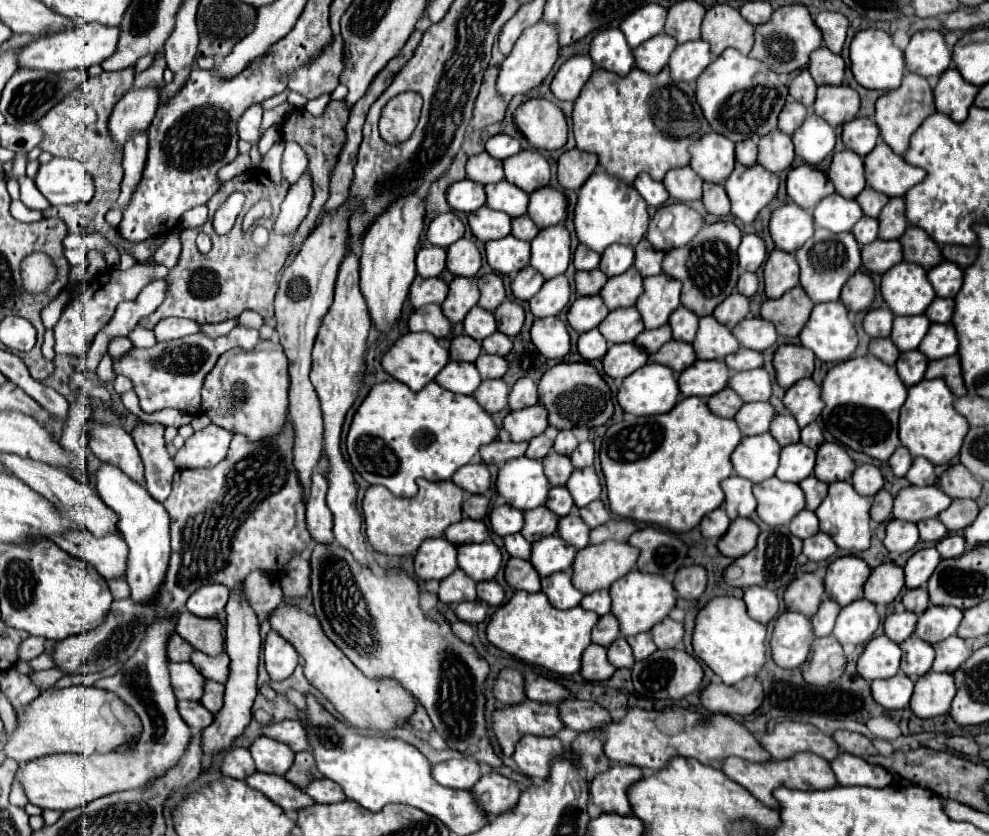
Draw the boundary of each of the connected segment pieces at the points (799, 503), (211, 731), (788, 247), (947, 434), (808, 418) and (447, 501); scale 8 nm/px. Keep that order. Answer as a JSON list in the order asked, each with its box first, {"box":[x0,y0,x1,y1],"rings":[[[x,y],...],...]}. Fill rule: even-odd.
[{"box":[753,476,805,526],"rings":[[[775,476],[755,484],[753,494],[757,498],[757,514],[769,526],[789,524],[805,508],[805,494],[799,484],[781,482]]]},{"box":[203,590,261,758],"rings":[[[241,590],[239,594],[231,594],[229,604],[225,608],[227,612],[227,654],[231,658],[229,666],[229,680],[225,684],[225,698],[223,698],[223,708],[219,714],[213,716],[213,722],[203,730],[203,752],[205,758],[213,758],[217,750],[225,750],[231,746],[231,742],[243,734],[245,726],[251,720],[251,706],[257,696],[257,664],[259,664],[259,652],[261,652],[261,636],[259,636],[259,620],[255,612],[249,608],[247,600],[243,598]]]},{"box":[769,204,815,254],"rings":[[[783,204],[771,214],[769,230],[777,248],[795,254],[815,232],[813,214],[797,204]]]},{"box":[899,378,969,464],"rings":[[[941,378],[923,380],[909,388],[909,396],[901,408],[899,440],[913,456],[923,456],[933,464],[947,464],[959,454],[963,438],[969,432],[969,424],[953,408],[953,400],[953,392]]]},{"box":[783,378,825,428],"rings":[[[803,378],[795,386],[791,386],[785,392],[783,404],[797,418],[797,424],[801,428],[815,422],[825,406],[821,400],[821,386],[815,384],[813,378]]]},{"box":[363,480,465,556],"rings":[[[419,480],[419,492],[413,498],[397,498],[383,486],[371,486],[363,498],[367,538],[377,552],[395,556],[415,554],[425,538],[443,536],[443,532],[451,524],[463,520],[463,510],[461,510],[463,500],[465,492],[451,480],[445,482]]]}]

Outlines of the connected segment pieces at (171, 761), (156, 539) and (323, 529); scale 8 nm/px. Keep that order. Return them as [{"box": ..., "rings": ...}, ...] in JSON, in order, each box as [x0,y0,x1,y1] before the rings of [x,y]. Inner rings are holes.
[{"box":[15,618,191,812],"rings":[[[167,618],[167,622],[155,622],[155,626],[149,628],[151,634],[143,638],[139,650],[125,662],[125,666],[115,676],[95,682],[95,686],[115,692],[121,700],[125,700],[139,716],[139,720],[147,720],[147,728],[143,728],[139,740],[139,750],[135,750],[131,758],[123,758],[123,754],[111,752],[111,754],[93,754],[93,756],[51,754],[51,756],[29,760],[17,768],[15,780],[23,786],[25,796],[31,804],[43,810],[45,808],[63,810],[63,812],[73,810],[111,792],[145,786],[151,778],[165,774],[171,766],[179,762],[179,758],[183,756],[189,744],[191,728],[183,722],[183,718],[179,718],[177,698],[173,694],[167,674],[169,660],[165,654],[165,644],[173,628],[175,628],[173,618]]]},{"box":[93,462,169,602],"rings":[[[99,462],[99,468],[93,472],[95,488],[99,498],[117,514],[117,528],[123,540],[129,546],[127,556],[127,582],[131,586],[131,596],[135,602],[151,600],[155,586],[163,582],[163,570],[167,570],[169,548],[169,514],[161,502],[155,502],[151,494],[139,482],[131,480],[123,470],[109,462]]]},{"box":[307,470,333,542],"rings":[[[315,470],[311,476],[311,494],[307,500],[307,528],[315,542],[333,542],[333,516],[325,504],[327,478]]]}]

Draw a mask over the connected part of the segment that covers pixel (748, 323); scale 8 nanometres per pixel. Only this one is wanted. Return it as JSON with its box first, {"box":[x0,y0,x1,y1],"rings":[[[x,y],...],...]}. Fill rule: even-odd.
{"box":[733,318,779,352],"rings":[[[745,318],[743,322],[739,322],[739,326],[733,328],[733,334],[735,338],[739,338],[739,344],[743,348],[751,348],[757,352],[771,348],[779,338],[773,322],[765,318]]]}

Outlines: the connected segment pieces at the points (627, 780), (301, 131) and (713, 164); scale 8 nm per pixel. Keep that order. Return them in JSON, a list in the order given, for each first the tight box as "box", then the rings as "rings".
[{"box":[591,766,643,814],"rings":[[[613,766],[607,772],[601,772],[591,782],[591,800],[603,812],[613,814],[629,814],[631,806],[627,802],[627,788],[643,776],[641,768],[637,766]]]},{"box":[281,100,349,246],"rings":[[[331,100],[321,116],[313,116],[305,108],[299,108],[281,124],[283,140],[285,142],[293,140],[293,142],[297,142],[305,150],[305,154],[309,158],[307,174],[309,174],[309,178],[313,182],[313,202],[311,202],[307,218],[299,226],[299,234],[293,238],[295,246],[299,246],[305,240],[305,236],[311,234],[311,230],[317,226],[319,210],[323,210],[323,202],[327,202],[327,198],[329,198],[329,174],[331,174],[331,166],[335,166],[335,158],[337,158],[337,154],[339,154],[339,150],[343,146],[343,138],[345,138],[343,126],[347,124],[347,114],[349,114],[349,110],[345,108],[343,102]]]},{"box":[689,134,735,182],"rings":[[[707,134],[691,146],[691,162],[689,166],[705,180],[705,182],[725,182],[735,164],[735,144],[721,134]]]}]

